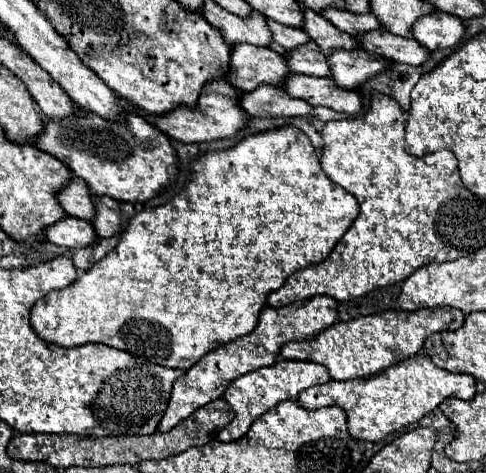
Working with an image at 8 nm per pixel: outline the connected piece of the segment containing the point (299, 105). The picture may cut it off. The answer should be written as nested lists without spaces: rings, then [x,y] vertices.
[[[259,86],[255,92],[243,94],[243,110],[261,118],[295,118],[307,116],[313,106],[299,98],[291,98],[283,86]]]

